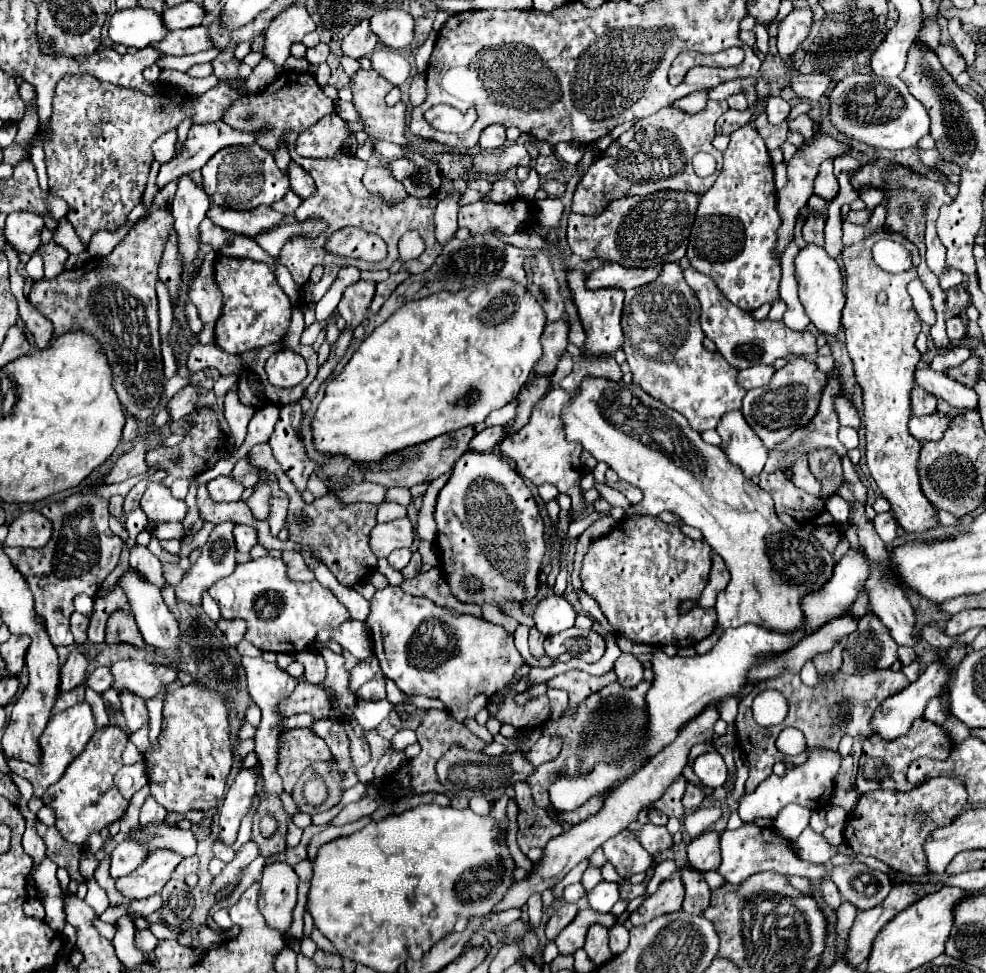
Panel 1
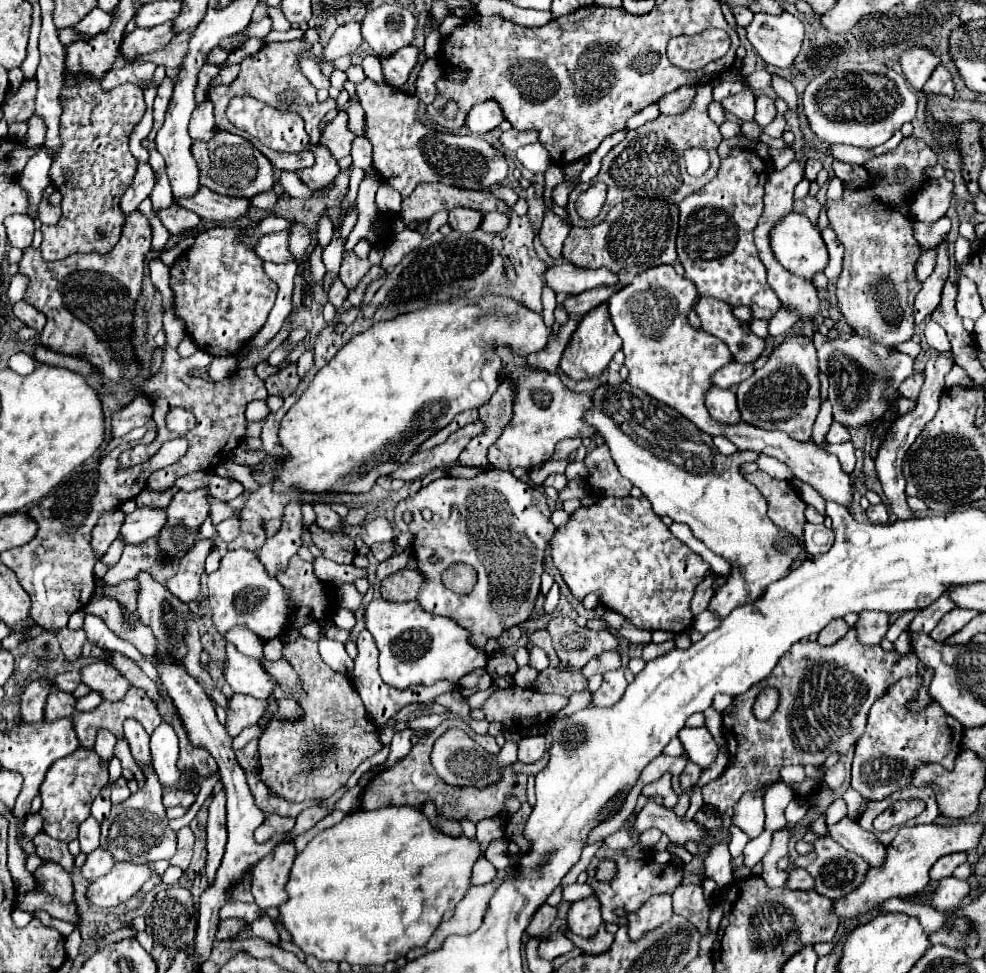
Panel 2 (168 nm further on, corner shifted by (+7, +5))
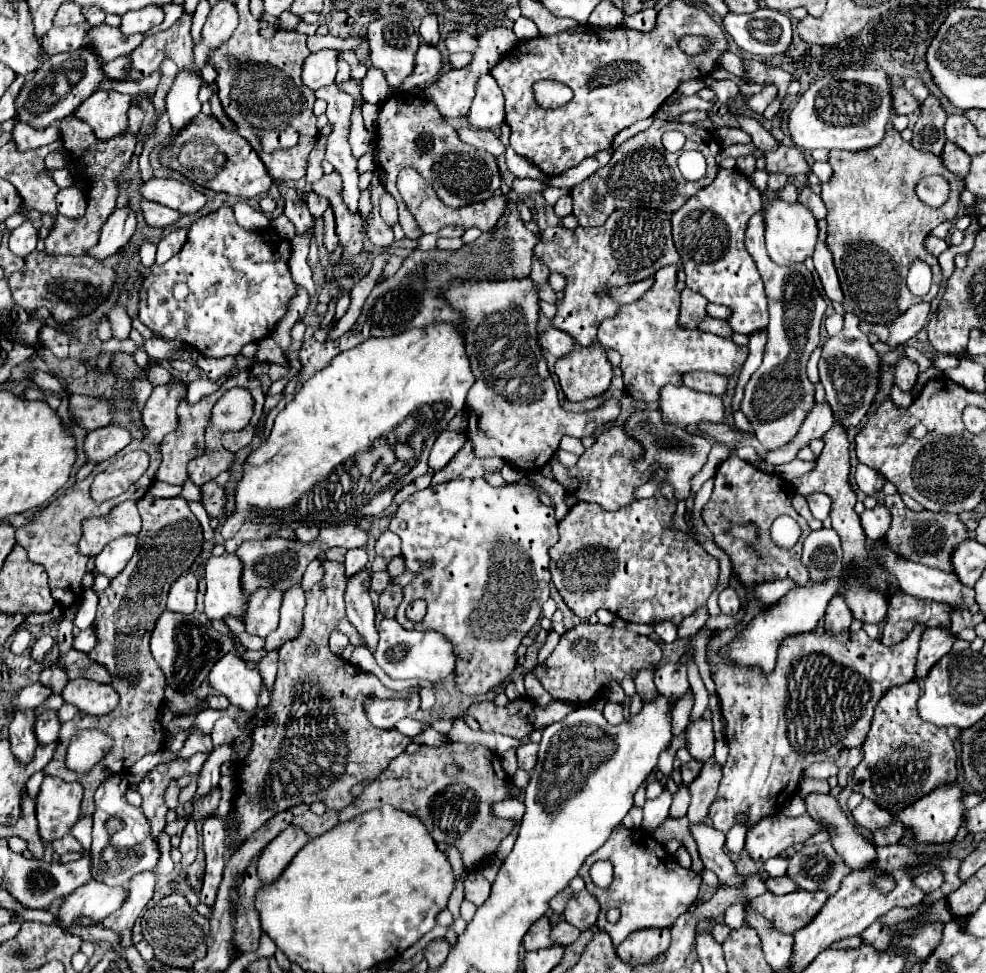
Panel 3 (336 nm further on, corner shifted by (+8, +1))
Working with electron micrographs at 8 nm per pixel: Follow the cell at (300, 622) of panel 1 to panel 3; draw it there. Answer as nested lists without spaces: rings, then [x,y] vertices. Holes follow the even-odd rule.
[[[224,553],[220,557],[210,557],[206,561],[206,597],[204,613],[208,619],[222,619],[234,615],[244,619],[244,591],[240,585],[242,561],[236,555]]]

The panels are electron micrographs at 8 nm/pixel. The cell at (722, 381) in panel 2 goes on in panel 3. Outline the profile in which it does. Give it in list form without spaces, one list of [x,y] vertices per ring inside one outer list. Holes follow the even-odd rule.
[[[696,371],[696,373],[686,373],[682,377],[682,385],[702,391],[702,393],[712,393],[712,395],[722,395],[726,391],[726,377],[716,375],[716,373],[706,373],[706,371]]]

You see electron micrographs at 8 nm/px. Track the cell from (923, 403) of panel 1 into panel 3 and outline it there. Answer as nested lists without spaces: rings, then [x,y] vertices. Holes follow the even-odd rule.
[[[902,355],[902,359],[896,363],[896,369],[894,369],[894,381],[904,391],[908,391],[916,385],[916,379],[918,379],[918,363],[914,363]]]

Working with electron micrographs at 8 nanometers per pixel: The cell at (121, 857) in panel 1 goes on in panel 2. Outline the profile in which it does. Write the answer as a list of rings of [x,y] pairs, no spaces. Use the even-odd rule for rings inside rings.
[[[95,849],[93,853],[87,855],[87,863],[81,867],[83,875],[87,879],[97,879],[97,877],[103,877],[105,873],[109,873],[109,869],[115,865],[113,857],[109,857],[109,853],[105,853],[105,849]]]

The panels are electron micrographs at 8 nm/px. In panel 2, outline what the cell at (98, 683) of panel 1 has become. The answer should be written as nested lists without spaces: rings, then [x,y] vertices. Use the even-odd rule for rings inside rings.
[[[73,669],[69,673],[61,673],[53,679],[55,683],[55,689],[61,689],[61,691],[75,691],[79,685],[81,685],[81,671]]]

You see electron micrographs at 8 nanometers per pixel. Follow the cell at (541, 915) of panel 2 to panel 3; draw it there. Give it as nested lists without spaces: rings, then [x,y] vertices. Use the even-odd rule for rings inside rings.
[[[540,917],[540,921],[536,921],[536,925],[532,925],[532,929],[528,929],[528,933],[524,935],[522,941],[526,951],[538,951],[538,949],[546,949],[552,947],[552,939],[550,939],[550,921],[546,917]]]

